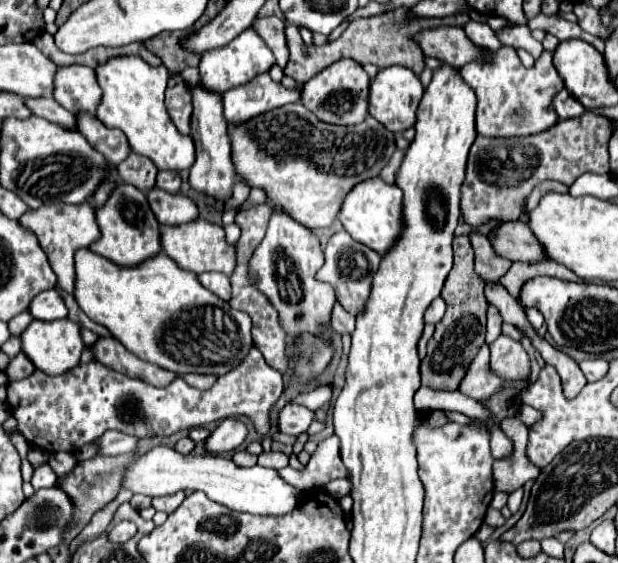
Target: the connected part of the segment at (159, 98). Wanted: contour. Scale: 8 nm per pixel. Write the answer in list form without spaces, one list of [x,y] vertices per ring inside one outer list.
[[[114,57],[108,63],[96,67],[96,77],[102,87],[102,103],[98,107],[98,119],[106,127],[124,131],[134,153],[154,161],[158,169],[186,171],[194,163],[194,141],[188,135],[180,135],[164,105],[164,91],[168,85],[168,69],[164,65],[150,67],[140,57]]]

